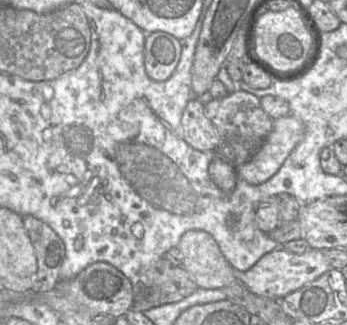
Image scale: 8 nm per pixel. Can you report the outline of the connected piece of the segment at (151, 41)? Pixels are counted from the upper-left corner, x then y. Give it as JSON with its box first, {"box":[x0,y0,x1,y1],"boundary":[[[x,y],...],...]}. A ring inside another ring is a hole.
{"box":[144,31,181,81],"boundary":[[[162,31],[145,33],[144,68],[153,81],[165,81],[174,72],[181,55],[181,41]]]}

